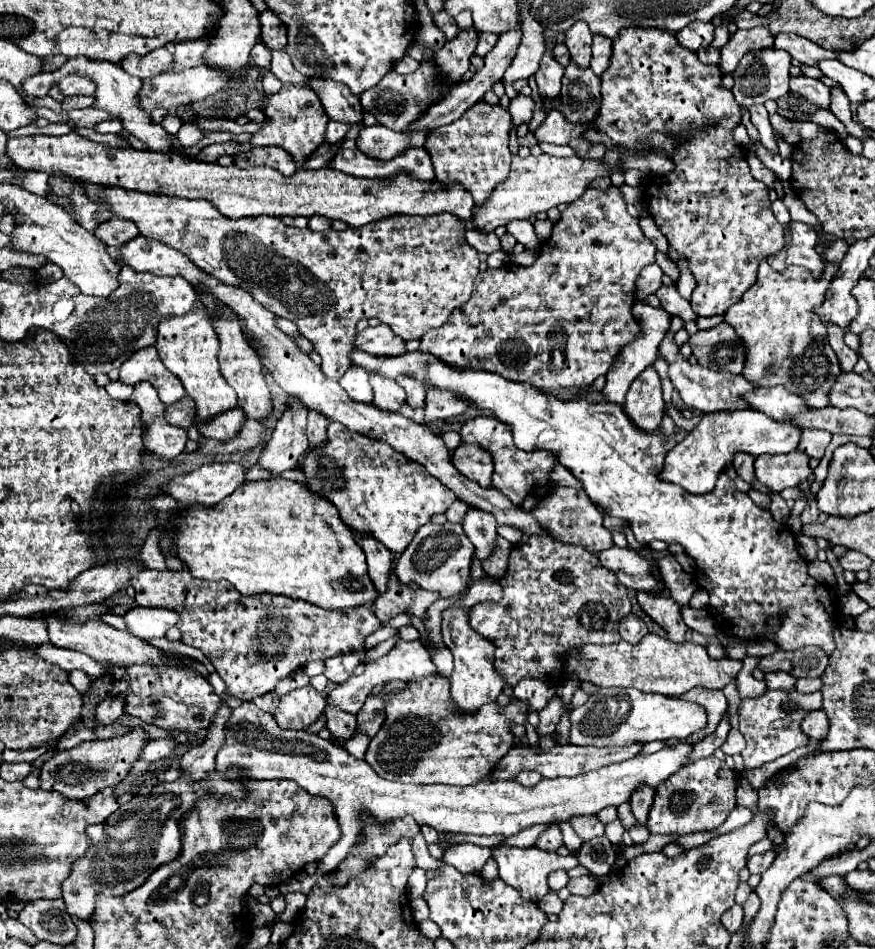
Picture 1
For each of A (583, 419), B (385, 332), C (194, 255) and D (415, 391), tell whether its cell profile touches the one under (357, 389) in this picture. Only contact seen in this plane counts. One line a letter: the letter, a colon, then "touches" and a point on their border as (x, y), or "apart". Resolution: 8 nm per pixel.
A: touches (361, 367)
B: apart
C: touches (345, 372)
D: apart

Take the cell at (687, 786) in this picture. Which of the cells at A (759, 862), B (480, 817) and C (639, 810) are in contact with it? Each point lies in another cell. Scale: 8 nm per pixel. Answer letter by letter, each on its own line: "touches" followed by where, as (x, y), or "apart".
A: apart
B: touches (673, 774)
C: touches (650, 807)

